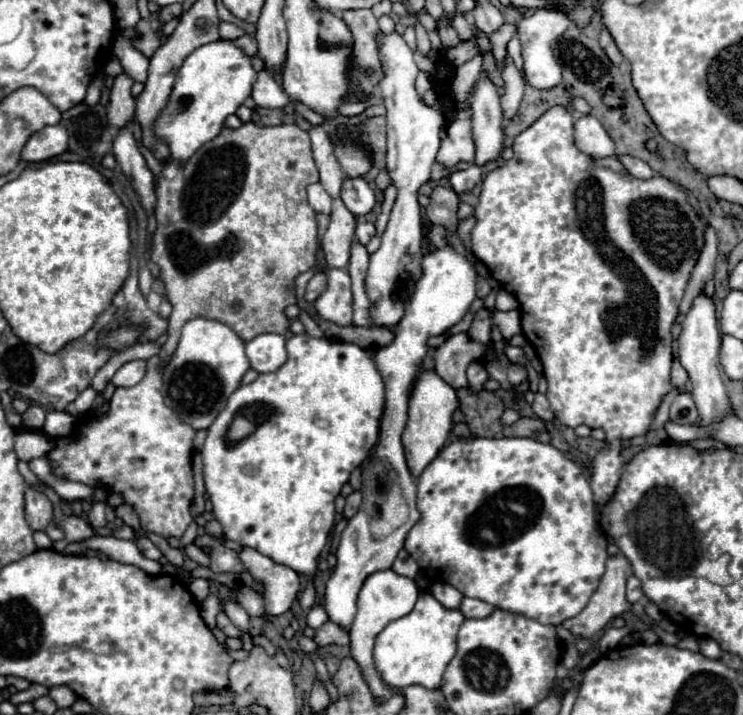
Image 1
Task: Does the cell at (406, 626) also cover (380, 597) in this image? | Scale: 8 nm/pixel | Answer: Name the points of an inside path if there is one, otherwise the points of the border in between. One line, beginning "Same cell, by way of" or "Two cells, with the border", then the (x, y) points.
Two cells, with the border (380, 674), (375, 669), (372, 658), (375, 639), (391, 621), (401, 619), (401, 617), (405, 617), (405, 615), (409, 615), (413, 611), (421, 591)

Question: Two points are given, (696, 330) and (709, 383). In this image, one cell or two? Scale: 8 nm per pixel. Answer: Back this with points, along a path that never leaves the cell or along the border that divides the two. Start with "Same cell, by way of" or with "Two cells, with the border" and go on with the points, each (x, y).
Same cell, by way of (691, 357)

